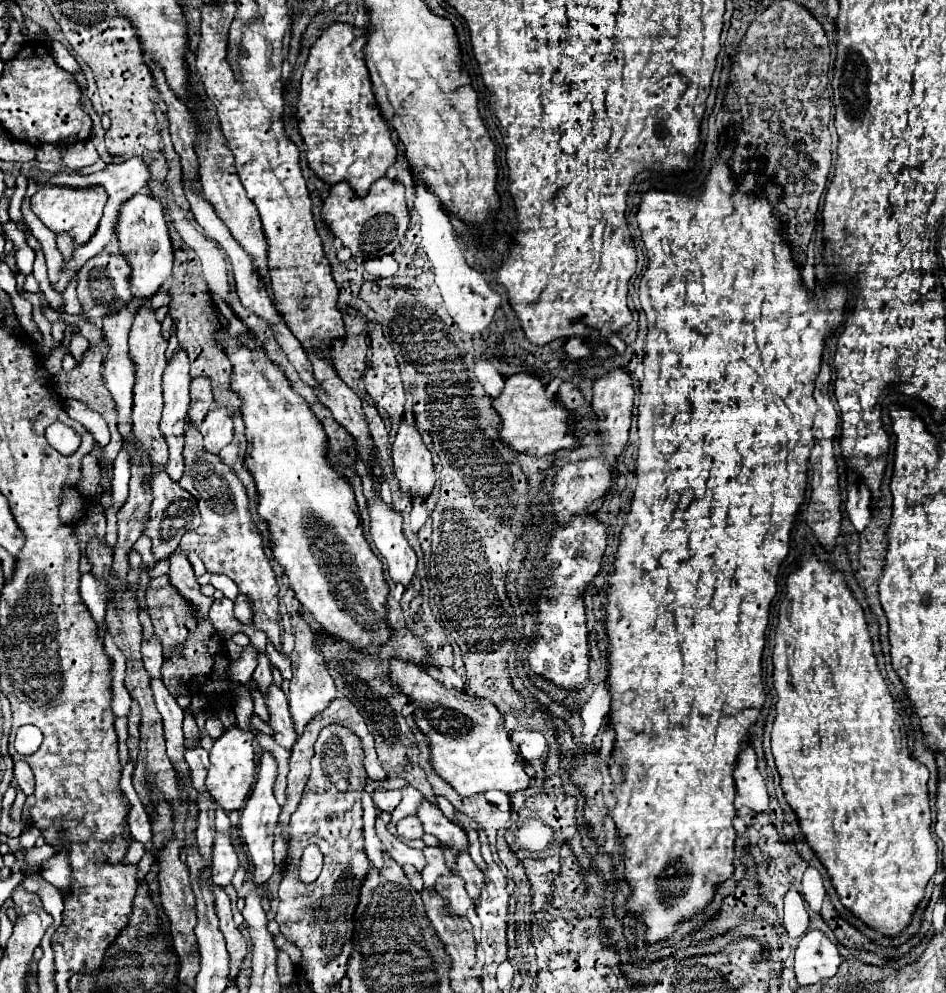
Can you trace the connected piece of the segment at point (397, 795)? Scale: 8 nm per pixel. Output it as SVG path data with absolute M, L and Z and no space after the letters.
M374 791L372 797L374 797L376 805L386 813L392 813L398 807L398 803L402 801L402 793L400 791Z

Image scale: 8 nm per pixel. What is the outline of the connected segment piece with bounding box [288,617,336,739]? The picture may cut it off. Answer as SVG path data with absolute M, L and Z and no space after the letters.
M300 617L300 623L296 627L296 647L290 655L292 661L292 681L290 681L290 715L294 721L294 729L298 733L298 739L304 733L304 727L318 715L322 713L322 709L326 709L326 705L330 705L330 701L336 699L336 687L332 677L328 675L328 667L324 663L324 657L320 655L320 651L316 649L314 641L312 641L314 633L310 629L310 625L304 621L304 617Z

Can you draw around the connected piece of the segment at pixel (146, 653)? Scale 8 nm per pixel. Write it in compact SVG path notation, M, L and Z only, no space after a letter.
M150 637L150 639L144 639L142 643L142 661L144 661L144 667L146 671L156 677L160 675L160 667L162 667L162 643L158 641L158 637Z

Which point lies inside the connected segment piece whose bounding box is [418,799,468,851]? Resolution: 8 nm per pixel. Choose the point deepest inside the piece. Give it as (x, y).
(435, 823)

